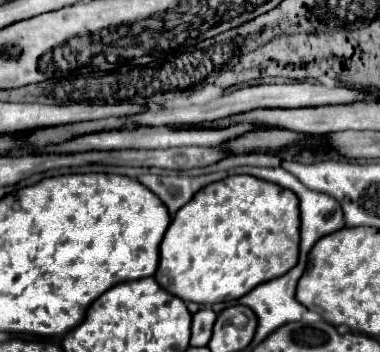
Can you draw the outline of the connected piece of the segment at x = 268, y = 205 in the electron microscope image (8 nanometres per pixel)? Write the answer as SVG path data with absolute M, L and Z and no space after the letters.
M232 175L202 187L172 219L160 245L156 281L164 291L194 303L240 299L254 287L282 277L298 263L300 209L294 191L276 183Z

